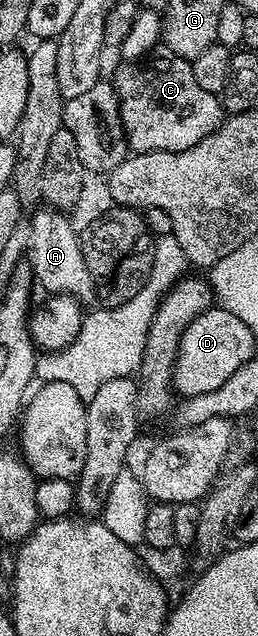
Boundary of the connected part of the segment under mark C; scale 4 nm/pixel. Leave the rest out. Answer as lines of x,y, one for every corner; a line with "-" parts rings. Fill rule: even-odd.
168,57
168,62
159,62
146,70
143,64
123,64
113,77
115,91
119,93
119,111
123,121
123,130
127,133
128,147
134,153
145,152
181,152
185,148
193,148
205,136
209,136
223,123
225,111
220,95
205,92
205,88
193,80
193,68
186,58

